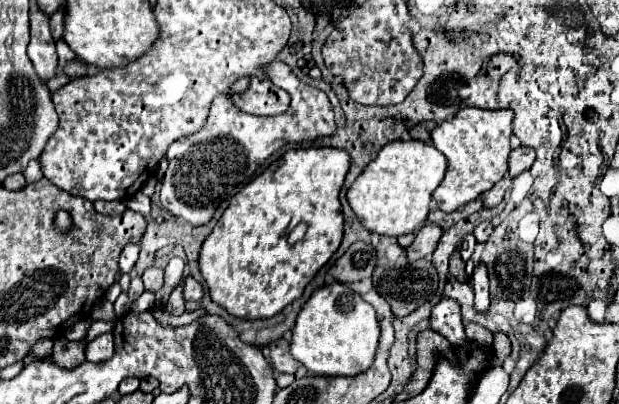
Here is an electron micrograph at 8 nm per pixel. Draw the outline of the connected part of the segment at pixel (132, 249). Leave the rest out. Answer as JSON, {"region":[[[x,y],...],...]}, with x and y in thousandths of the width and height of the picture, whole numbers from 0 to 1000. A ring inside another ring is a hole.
{"region":[[[205,604],[205,609],[199,614],[199,629],[195,629],[195,639],[192,639],[195,678],[215,668],[215,658],[218,658],[218,649],[221,649],[221,639],[225,639],[225,619],[228,619],[225,604]]]}

